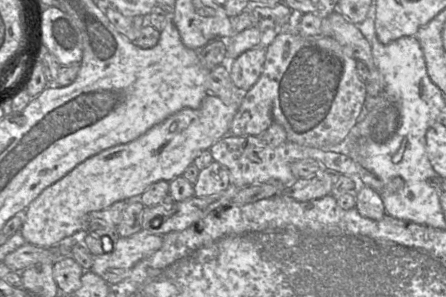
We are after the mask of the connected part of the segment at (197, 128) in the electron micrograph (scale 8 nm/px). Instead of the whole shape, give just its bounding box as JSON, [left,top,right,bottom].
[20,87,247,248]

